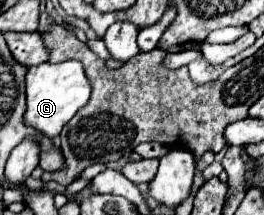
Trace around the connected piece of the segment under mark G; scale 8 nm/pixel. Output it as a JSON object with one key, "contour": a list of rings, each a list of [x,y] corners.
{"contour":[[[78,61],[64,63],[42,63],[28,69],[26,75],[26,113],[24,125],[34,127],[48,135],[58,137],[62,127],[86,105],[90,99],[90,81],[84,75],[84,67]]]}

